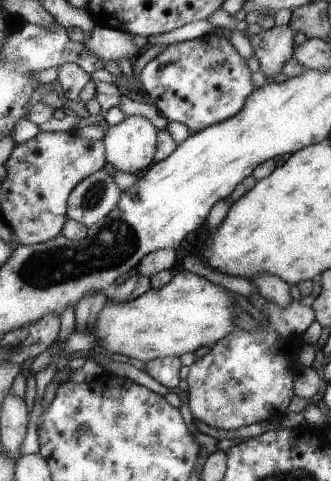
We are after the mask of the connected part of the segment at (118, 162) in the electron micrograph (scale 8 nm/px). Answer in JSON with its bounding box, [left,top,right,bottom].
[103,116,159,173]

